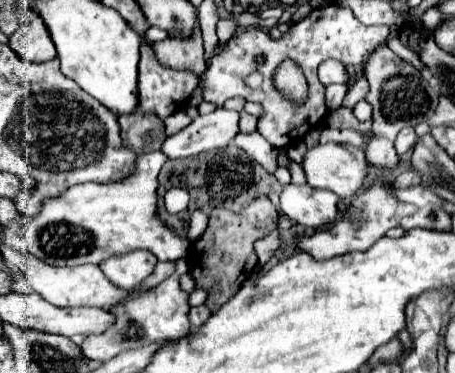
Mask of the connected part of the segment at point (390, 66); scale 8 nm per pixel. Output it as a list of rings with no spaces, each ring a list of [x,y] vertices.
[[[387,45],[377,47],[369,53],[363,63],[363,75],[369,81],[367,103],[373,107],[373,131],[375,137],[367,147],[367,161],[379,169],[395,169],[399,165],[399,157],[393,149],[393,137],[403,127],[415,127],[419,121],[427,121],[437,107],[437,95],[429,93],[425,85],[419,83],[419,71],[413,69],[411,63],[399,59]]]

